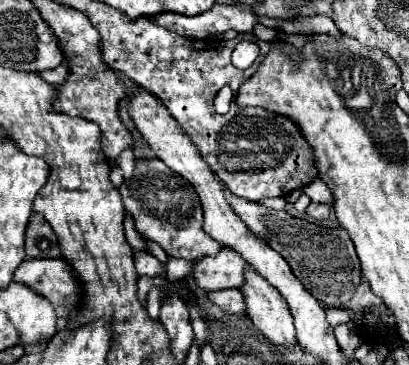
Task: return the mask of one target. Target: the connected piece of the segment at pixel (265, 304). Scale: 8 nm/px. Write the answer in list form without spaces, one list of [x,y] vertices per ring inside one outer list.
[[[250,265],[244,267],[244,285],[240,287],[246,301],[246,313],[252,323],[274,343],[292,347],[296,343],[296,331],[292,315],[284,297],[264,277],[260,277]]]

